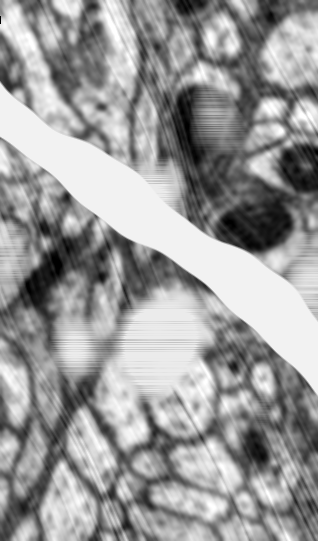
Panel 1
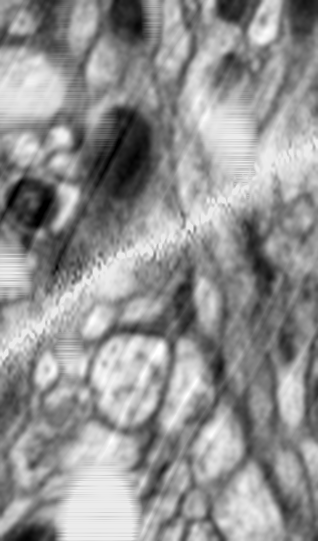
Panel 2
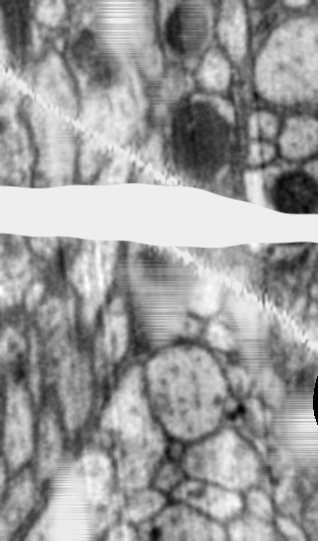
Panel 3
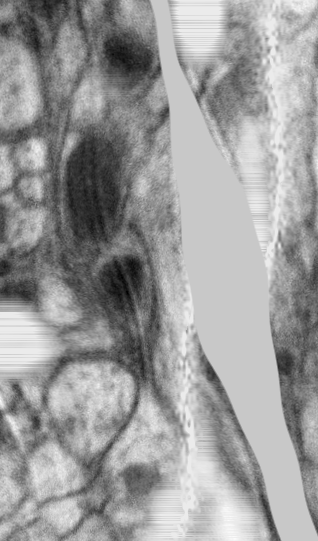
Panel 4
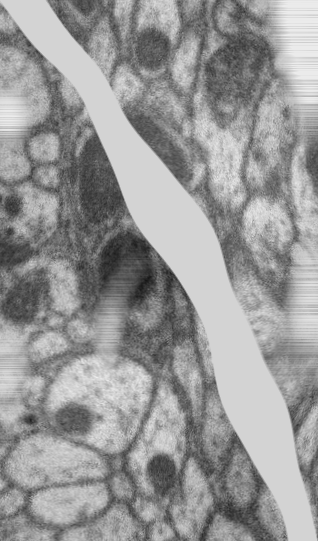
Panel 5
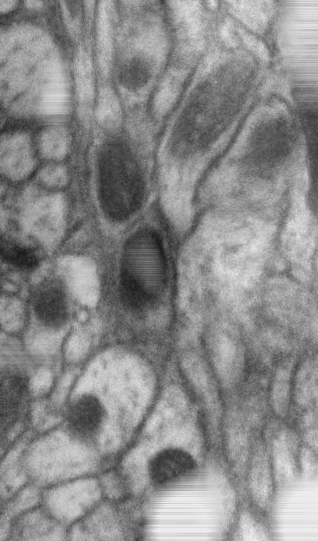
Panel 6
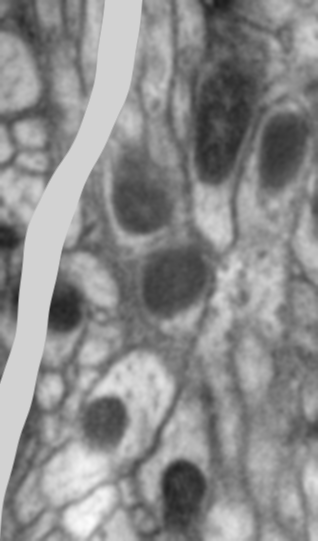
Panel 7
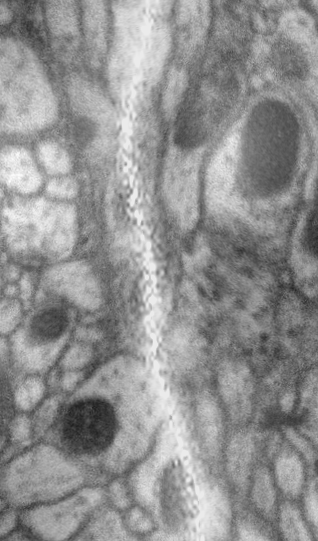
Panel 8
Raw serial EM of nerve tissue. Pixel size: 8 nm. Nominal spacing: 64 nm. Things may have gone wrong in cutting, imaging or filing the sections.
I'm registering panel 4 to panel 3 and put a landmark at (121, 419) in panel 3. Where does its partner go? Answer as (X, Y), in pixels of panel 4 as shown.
(153, 425)

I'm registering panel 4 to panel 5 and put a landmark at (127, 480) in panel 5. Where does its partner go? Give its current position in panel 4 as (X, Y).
(96, 490)

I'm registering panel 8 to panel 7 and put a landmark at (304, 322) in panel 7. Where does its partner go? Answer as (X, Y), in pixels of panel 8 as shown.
(286, 327)

